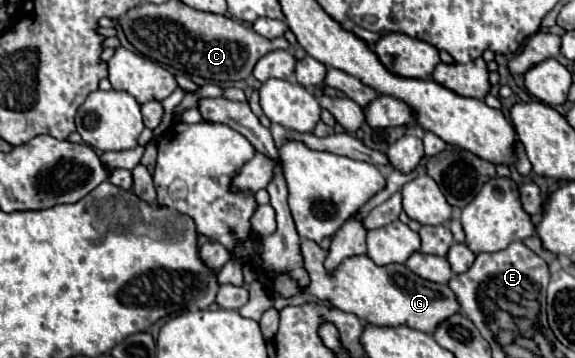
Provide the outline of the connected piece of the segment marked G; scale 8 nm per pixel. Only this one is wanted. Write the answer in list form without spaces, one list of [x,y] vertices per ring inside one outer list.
[[[302,242],[302,256],[306,270],[310,274],[308,294],[318,300],[330,300],[338,310],[352,312],[358,318],[374,324],[374,326],[408,326],[426,334],[434,334],[442,320],[448,320],[456,312],[462,312],[454,292],[450,292],[448,284],[428,282],[408,270],[404,264],[388,264],[376,266],[368,256],[346,258],[334,274],[326,274],[322,262],[326,258],[326,250],[322,250],[316,242]]]

